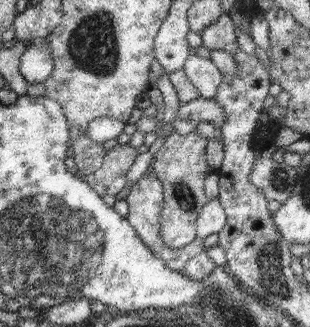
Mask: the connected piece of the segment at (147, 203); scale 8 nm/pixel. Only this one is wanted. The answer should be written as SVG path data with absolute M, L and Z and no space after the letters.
M152 173L147 174L146 177L141 178L137 183L133 184L131 191L126 196L129 212L125 217L133 225L133 228L136 228L140 239L152 249L152 252L155 253L156 256L161 257L169 268L181 271L194 256L201 254L207 247L205 245L203 246L204 240L194 239L193 244L191 244L189 248L171 248L165 243L165 239L161 236L160 228L160 212L163 211L163 206L165 204L163 184L164 182L161 182L160 178L153 176Z

